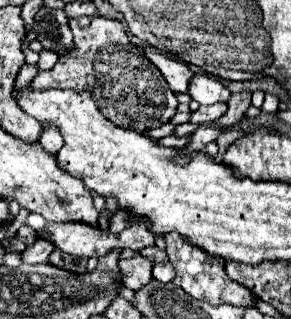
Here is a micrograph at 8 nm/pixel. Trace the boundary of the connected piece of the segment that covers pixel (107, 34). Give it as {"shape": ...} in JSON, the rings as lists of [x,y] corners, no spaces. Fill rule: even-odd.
{"shape":[[[83,16],[71,18],[69,24],[75,36],[75,50],[61,56],[51,70],[39,72],[31,82],[33,88],[68,88],[77,92],[89,88],[91,98],[97,102],[97,108],[105,118],[117,126],[137,132],[159,128],[171,120],[179,104],[175,94],[171,88],[167,88],[167,80],[163,80],[163,74],[151,64],[151,60],[147,60],[145,52],[131,42],[119,20]]]}

